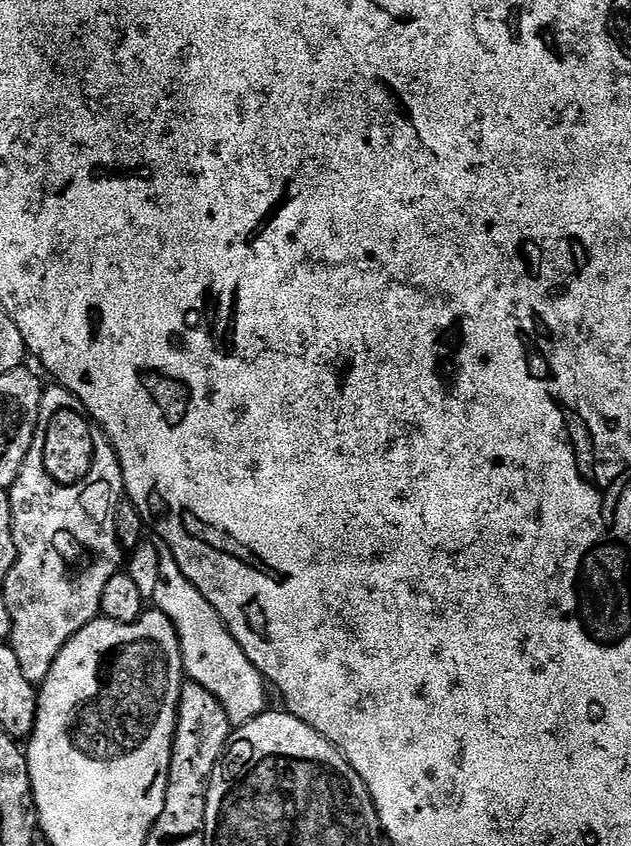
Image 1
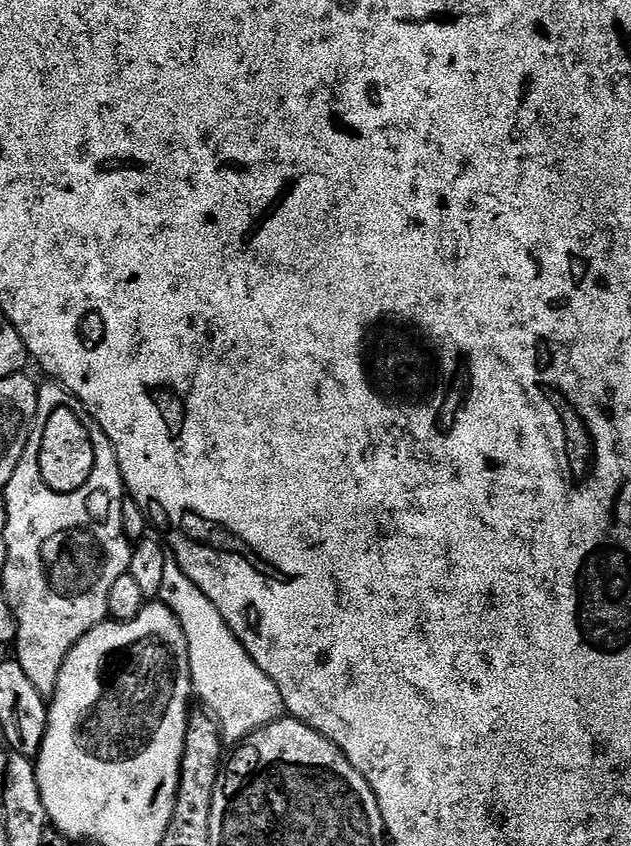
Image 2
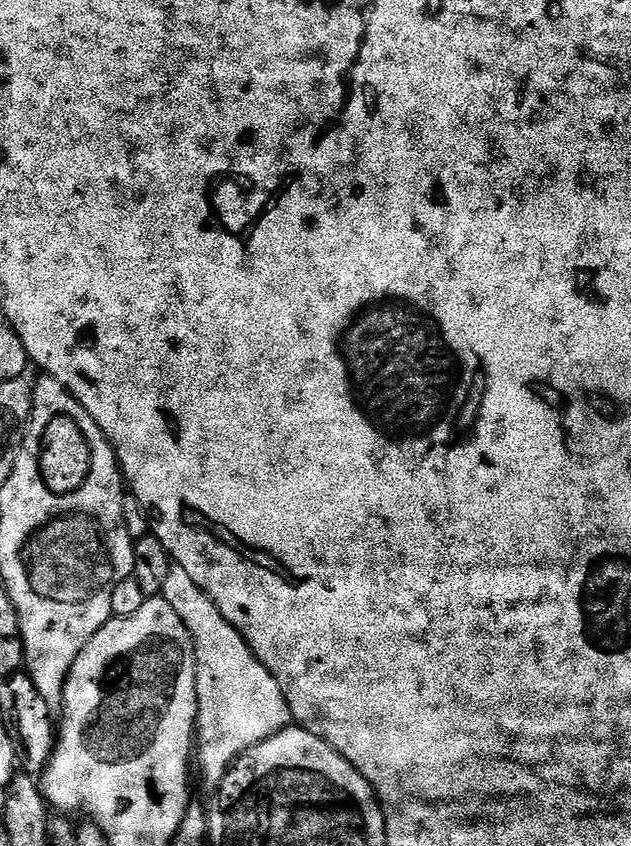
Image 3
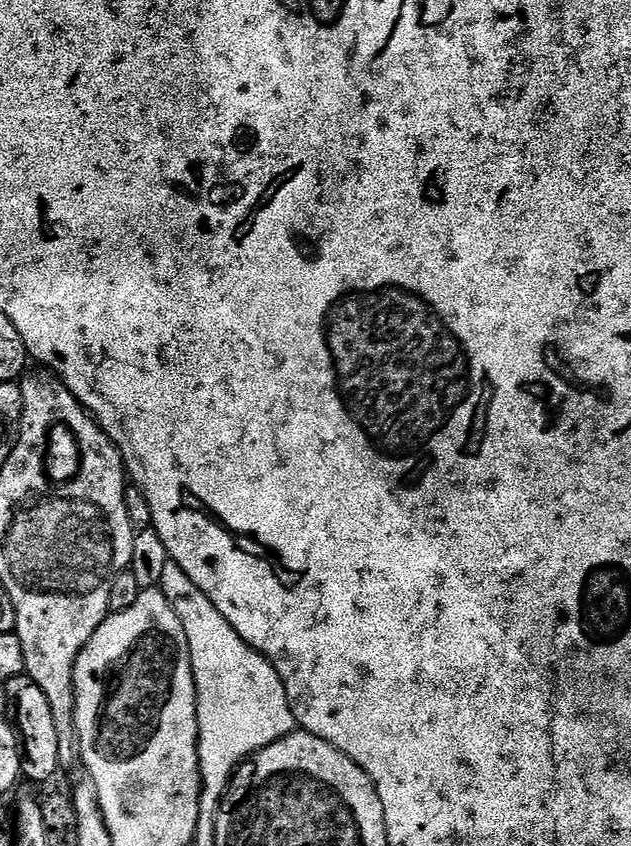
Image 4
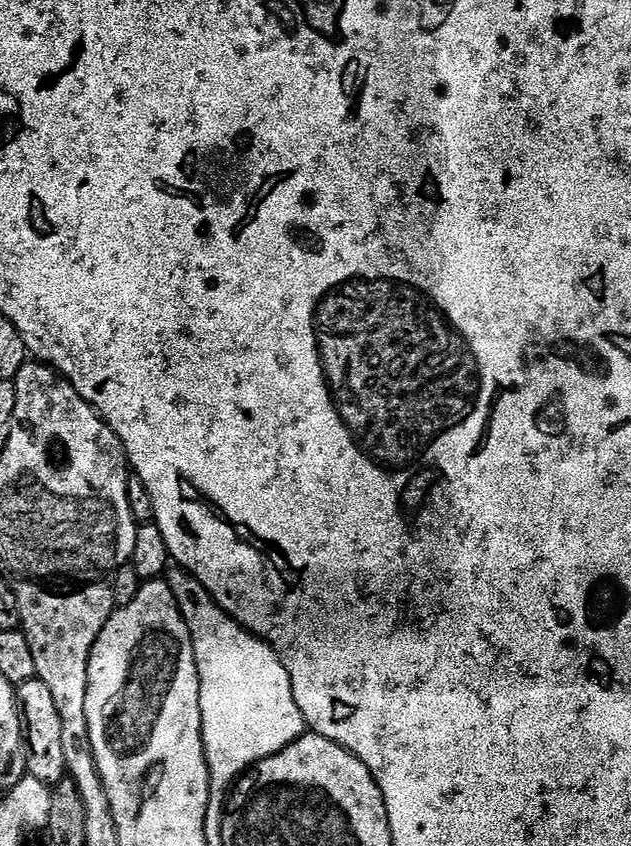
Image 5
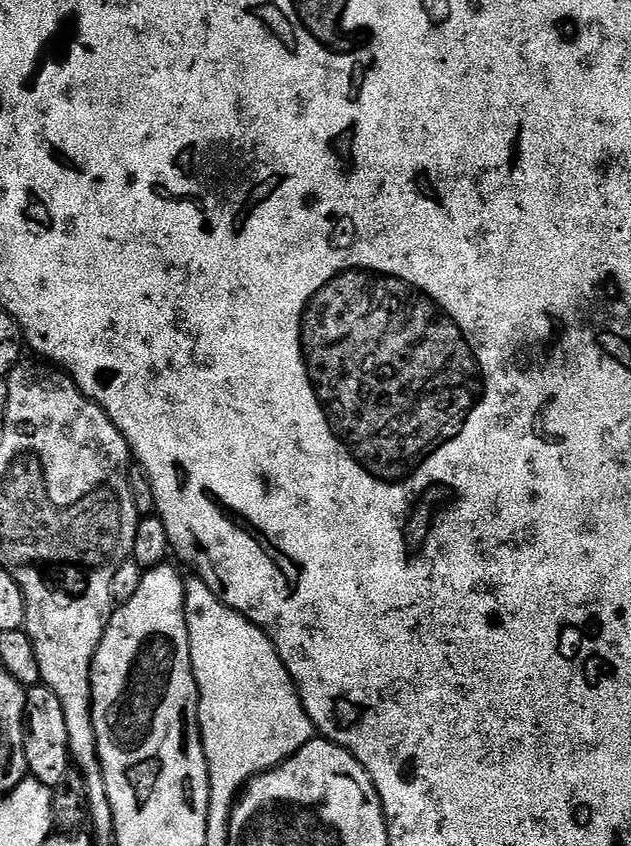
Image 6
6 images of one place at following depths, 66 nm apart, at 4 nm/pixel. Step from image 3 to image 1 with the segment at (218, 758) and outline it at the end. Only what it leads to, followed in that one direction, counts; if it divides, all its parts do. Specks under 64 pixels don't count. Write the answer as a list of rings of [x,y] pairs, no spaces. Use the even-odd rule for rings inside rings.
[[[166,547],[160,548],[160,569],[158,570],[158,590],[154,590],[155,611],[166,614],[180,639],[180,653],[184,663],[184,675],[191,683],[202,686],[222,702],[226,718],[233,726],[239,726],[258,718],[269,707],[269,685],[264,675],[246,658],[242,646],[230,634],[222,622],[218,610],[202,598],[202,594],[178,570],[178,562]]]

